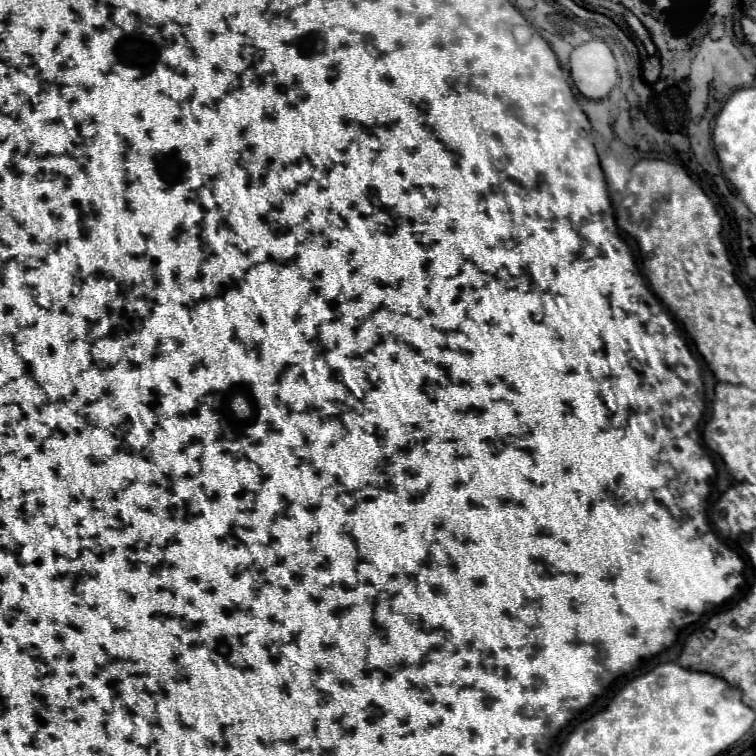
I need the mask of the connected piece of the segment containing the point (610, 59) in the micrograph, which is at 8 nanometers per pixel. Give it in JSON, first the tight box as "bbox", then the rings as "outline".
{"bbox":[570,38,618,100],"outline":[[[600,38],[574,48],[570,56],[570,74],[576,88],[592,100],[606,98],[618,80],[616,58]]]}

